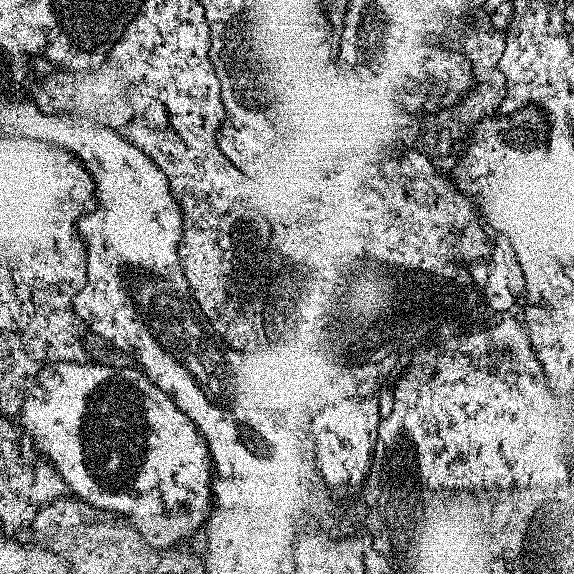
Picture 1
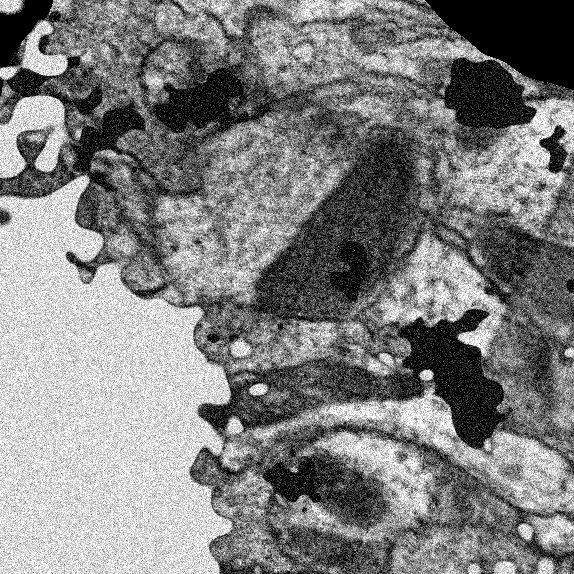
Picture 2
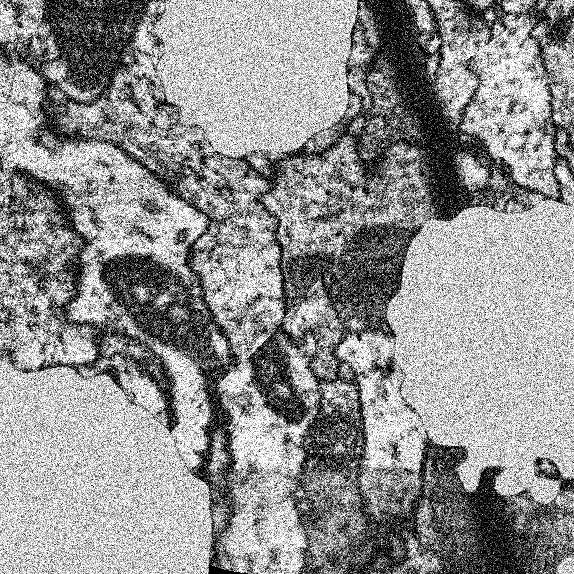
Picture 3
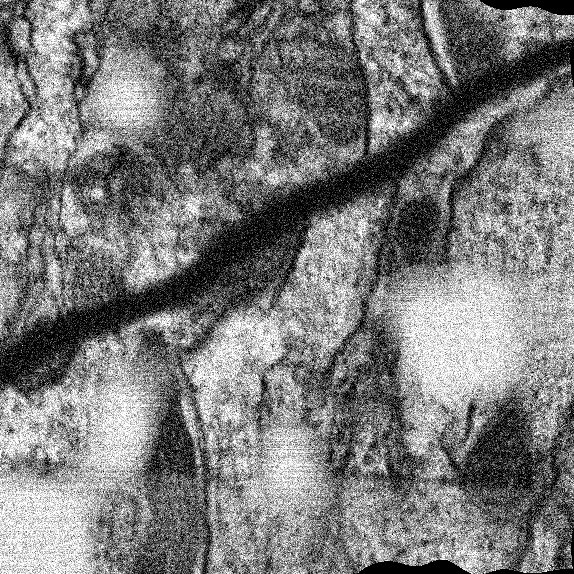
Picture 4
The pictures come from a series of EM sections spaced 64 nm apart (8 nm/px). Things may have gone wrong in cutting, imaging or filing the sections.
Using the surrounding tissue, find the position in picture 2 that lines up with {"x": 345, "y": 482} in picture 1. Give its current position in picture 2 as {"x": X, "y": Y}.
{"x": 495, "y": 337}

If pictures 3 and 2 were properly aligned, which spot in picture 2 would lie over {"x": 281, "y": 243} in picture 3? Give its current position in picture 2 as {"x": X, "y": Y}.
{"x": 234, "y": 307}

